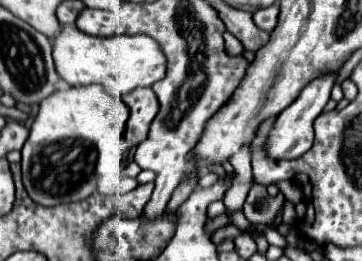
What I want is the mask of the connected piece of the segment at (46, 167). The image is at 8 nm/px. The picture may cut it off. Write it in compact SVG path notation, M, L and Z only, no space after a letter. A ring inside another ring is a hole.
M71 86L57 90L39 104L39 114L31 126L23 154L23 184L31 198L43 206L77 202L95 192L97 186L97 148L109 148L113 162L123 158L123 128L129 108L119 96L111 96L103 86Z

